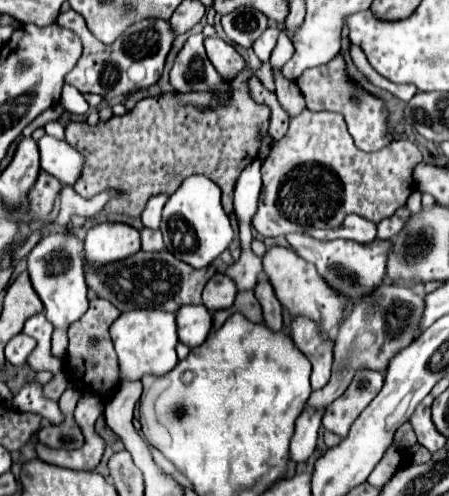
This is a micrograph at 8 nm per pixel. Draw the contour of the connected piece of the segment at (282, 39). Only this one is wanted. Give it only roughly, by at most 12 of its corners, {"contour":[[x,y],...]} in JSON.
{"contour":[[280,24],[278,44],[270,56],[274,68],[282,68],[294,54],[294,44]]}

